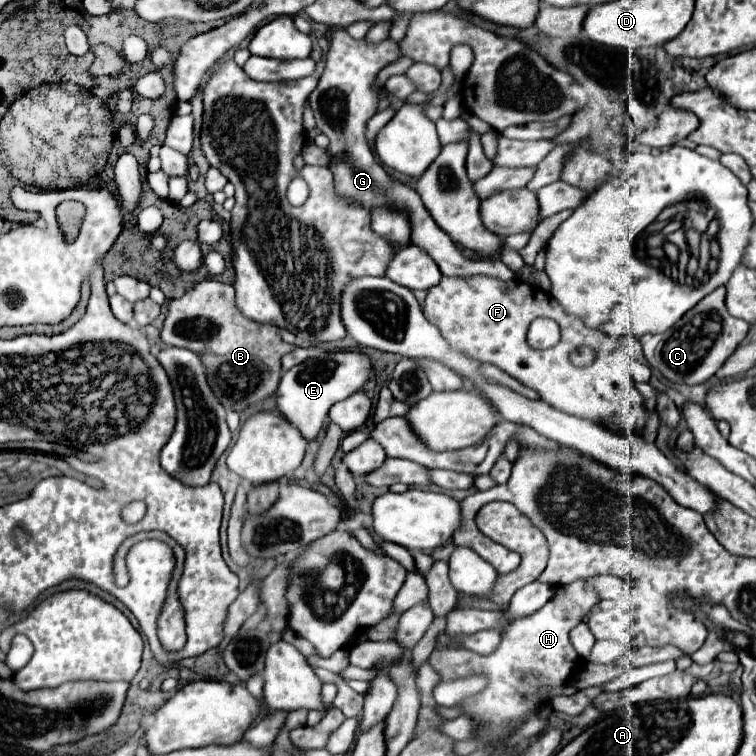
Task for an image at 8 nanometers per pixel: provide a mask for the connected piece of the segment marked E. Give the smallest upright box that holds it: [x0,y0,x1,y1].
[277,352,373,440]

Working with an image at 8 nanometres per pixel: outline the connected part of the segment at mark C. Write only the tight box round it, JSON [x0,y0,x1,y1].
[641,286,751,384]

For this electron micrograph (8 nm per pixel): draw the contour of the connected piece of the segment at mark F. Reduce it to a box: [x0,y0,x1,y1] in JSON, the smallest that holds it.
[423,274,643,434]

